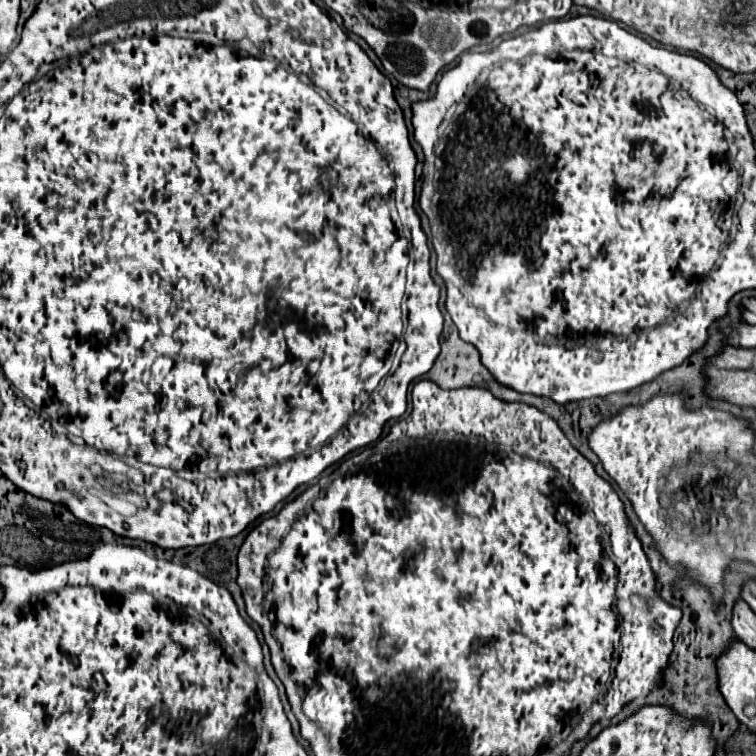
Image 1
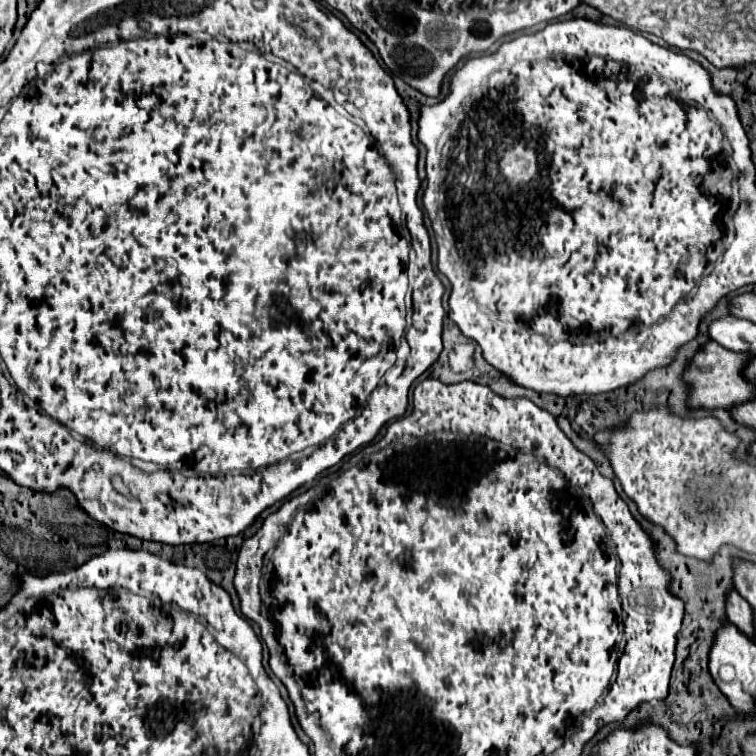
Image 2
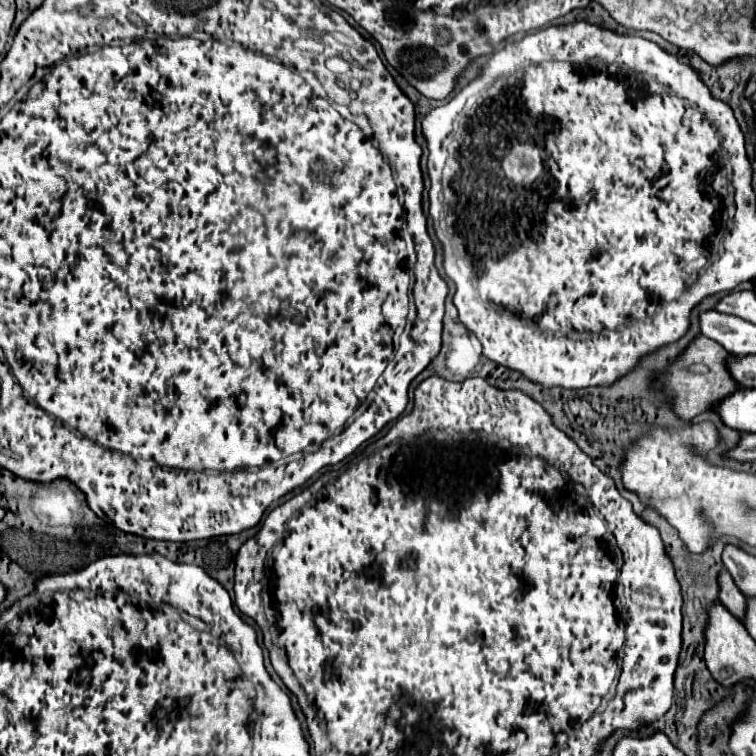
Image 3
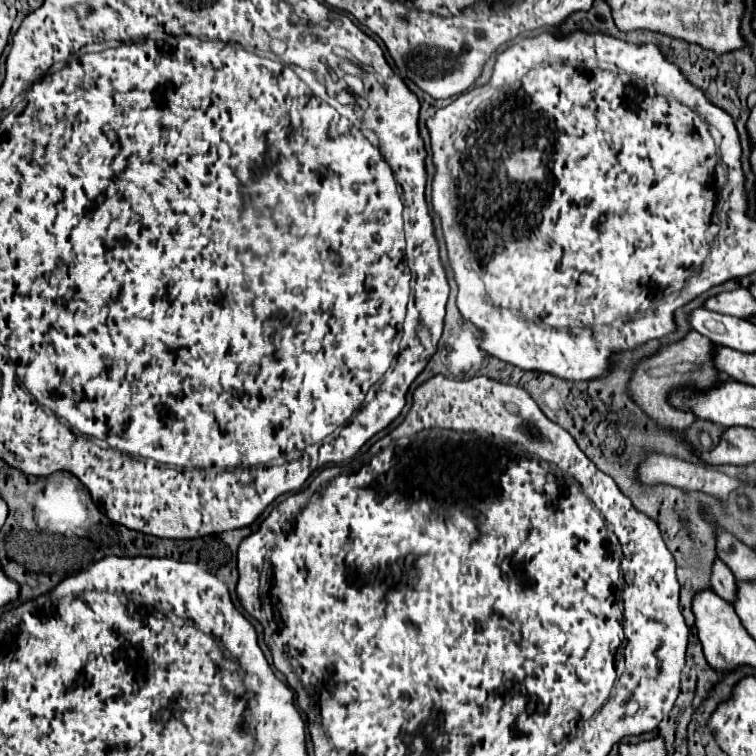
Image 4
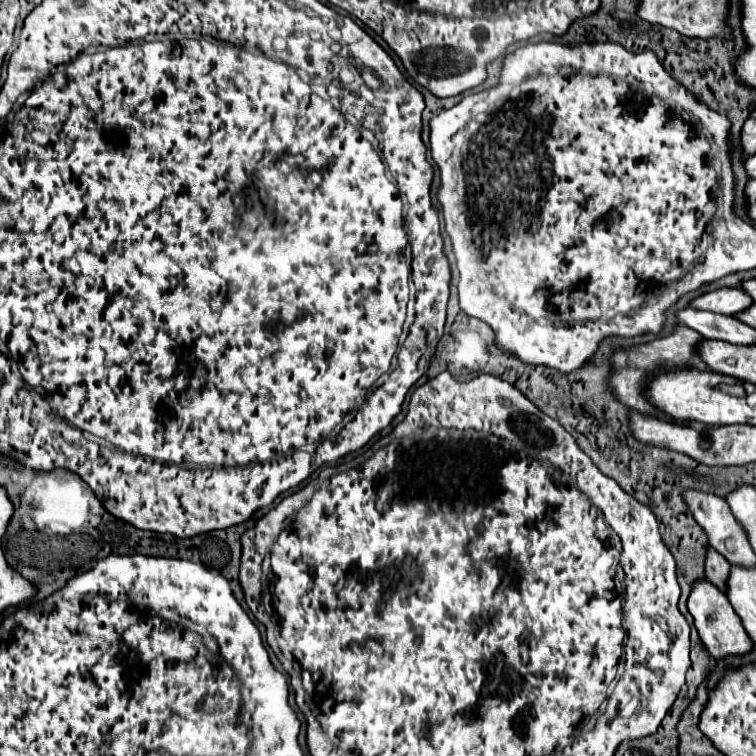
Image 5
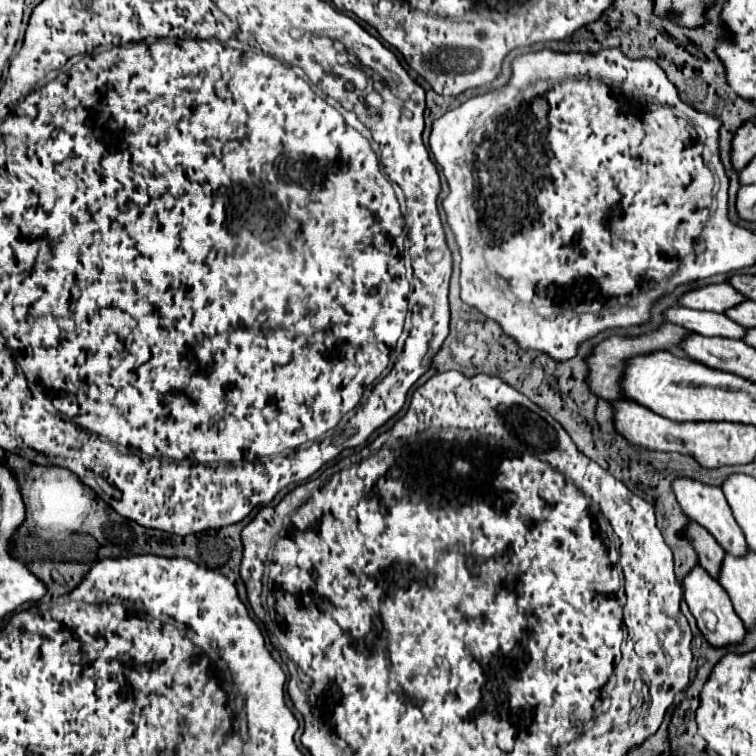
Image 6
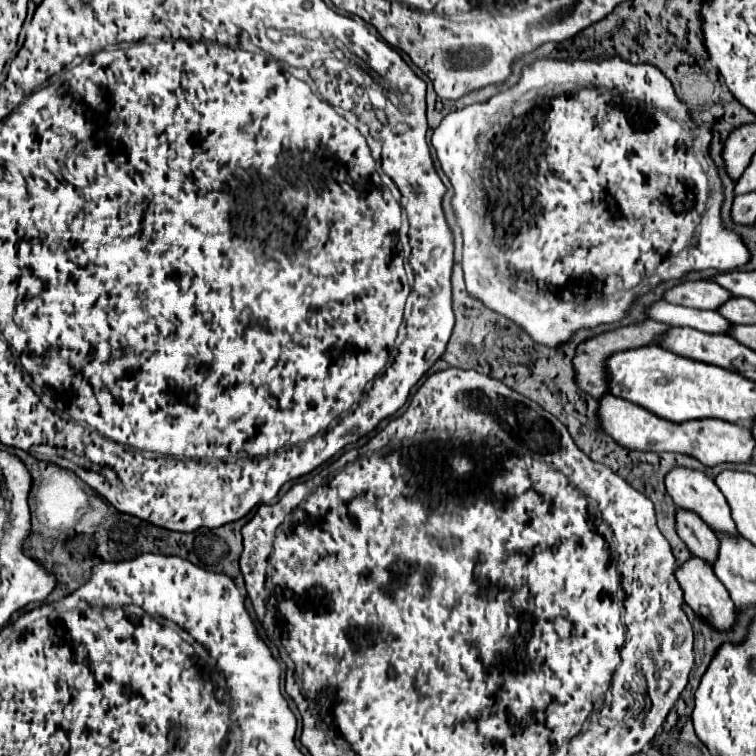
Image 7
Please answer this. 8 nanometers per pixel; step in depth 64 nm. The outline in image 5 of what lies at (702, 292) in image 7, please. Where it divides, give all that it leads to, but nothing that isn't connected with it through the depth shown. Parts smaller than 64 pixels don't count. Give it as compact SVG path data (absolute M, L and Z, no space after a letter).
M720 288L698 296L690 306L698 310L712 310L718 314L738 314L752 306L752 298L742 288Z

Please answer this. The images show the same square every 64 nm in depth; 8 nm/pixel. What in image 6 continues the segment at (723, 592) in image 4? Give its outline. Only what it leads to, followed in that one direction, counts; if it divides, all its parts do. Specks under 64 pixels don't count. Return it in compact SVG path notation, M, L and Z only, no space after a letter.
M692 522L688 528L686 528L686 536L692 540L696 552L698 552L698 558L700 558L700 566L714 578L718 580L720 576L720 564L724 562L724 550L718 546L716 540L712 540L712 536L696 522Z

